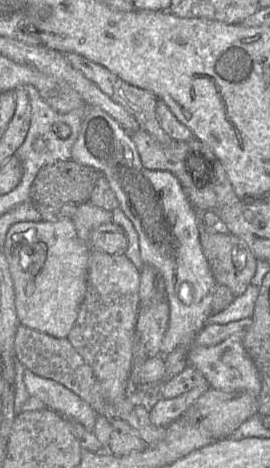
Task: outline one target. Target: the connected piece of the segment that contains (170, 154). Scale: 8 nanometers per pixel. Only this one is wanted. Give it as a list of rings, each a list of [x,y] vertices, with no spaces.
[[[140,129],[131,134],[144,167],[172,173],[180,182],[189,202],[198,212],[218,210],[240,199],[235,194],[225,169],[211,148],[194,138],[162,144],[148,132]]]

